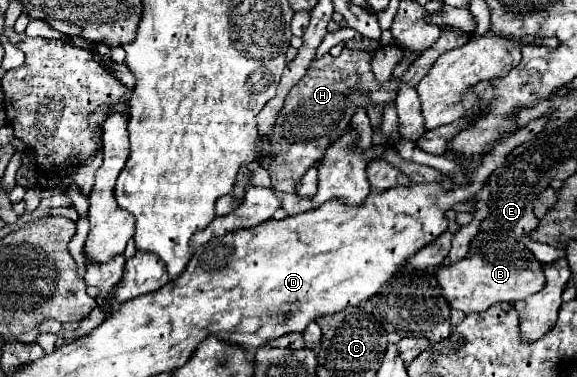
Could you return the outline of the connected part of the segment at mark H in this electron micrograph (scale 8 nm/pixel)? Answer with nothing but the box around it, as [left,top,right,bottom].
[263,29,469,193]

